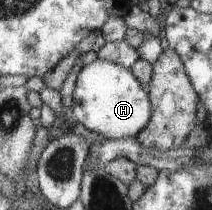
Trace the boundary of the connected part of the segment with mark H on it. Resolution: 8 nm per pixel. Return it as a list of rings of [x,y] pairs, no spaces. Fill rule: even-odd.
[[[96,59],[90,65],[82,67],[77,75],[72,100],[68,119],[73,124],[78,121],[105,140],[135,138],[152,116],[152,105],[146,87],[129,68],[107,60]]]

